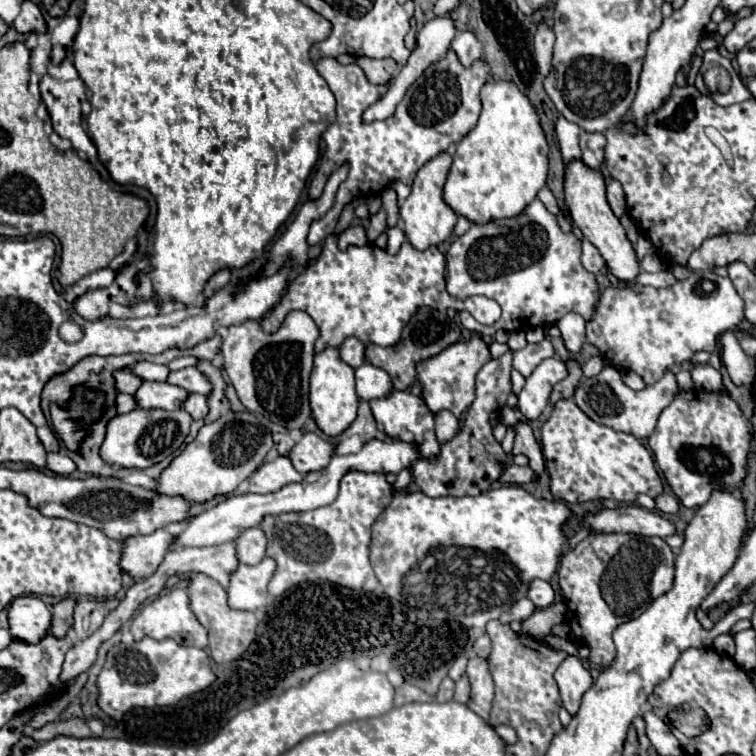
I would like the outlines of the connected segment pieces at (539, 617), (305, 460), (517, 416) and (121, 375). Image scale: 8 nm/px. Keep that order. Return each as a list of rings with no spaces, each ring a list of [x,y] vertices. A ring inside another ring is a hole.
[[[566,603],[550,605],[546,609],[536,609],[526,621],[522,621],[522,633],[534,639],[542,639],[546,633],[552,631],[554,625],[564,621],[564,613],[566,613]],[[560,613],[562,613],[562,619],[560,619]]]
[[[304,433],[302,439],[286,453],[296,471],[300,471],[302,475],[326,467],[332,455],[334,455],[334,445],[320,439],[316,433]]]
[[[502,407],[500,409],[500,421],[504,425],[514,425],[516,421],[528,421],[518,409],[508,409],[508,407]]]
[[[120,369],[120,371],[114,371],[114,383],[116,383],[118,393],[130,393],[132,395],[138,389],[138,385],[142,383],[142,379],[132,375],[126,369]]]

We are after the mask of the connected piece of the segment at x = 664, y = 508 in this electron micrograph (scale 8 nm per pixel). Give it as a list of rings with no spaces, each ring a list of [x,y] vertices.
[[[662,493],[660,497],[656,497],[656,507],[658,507],[658,511],[668,513],[668,515],[678,513],[678,501],[676,501],[676,497],[670,495],[670,493]]]

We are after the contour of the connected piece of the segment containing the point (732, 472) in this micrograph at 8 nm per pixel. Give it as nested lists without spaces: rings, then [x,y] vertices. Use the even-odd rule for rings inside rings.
[[[694,389],[680,391],[676,399],[660,413],[648,445],[682,505],[700,507],[708,501],[712,489],[734,491],[742,487],[750,439],[750,423],[730,395]]]

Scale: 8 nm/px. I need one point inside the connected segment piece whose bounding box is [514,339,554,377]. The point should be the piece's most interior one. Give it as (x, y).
(526, 360)

